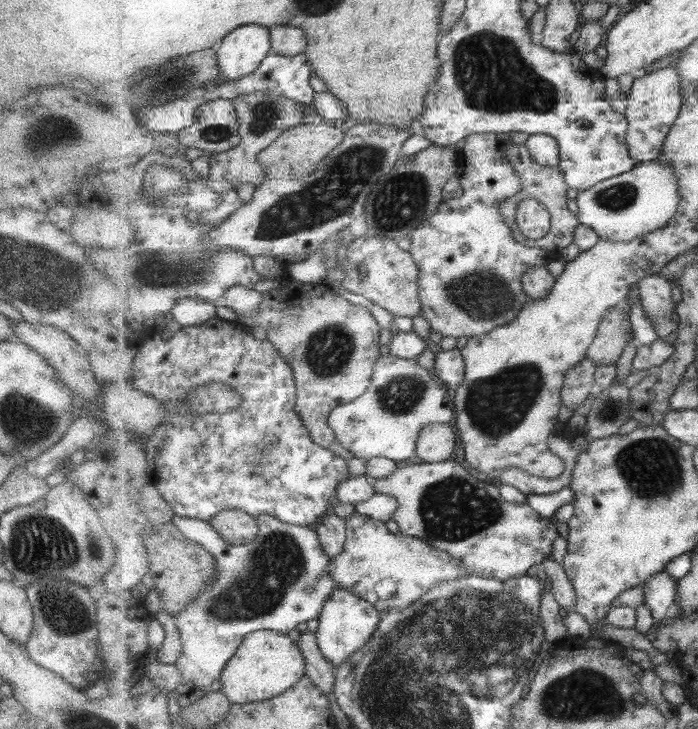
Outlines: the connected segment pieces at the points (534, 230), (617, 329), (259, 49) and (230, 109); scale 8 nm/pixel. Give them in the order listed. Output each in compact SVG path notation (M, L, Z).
M526 198L518 204L517 224L524 237L530 240L540 240L548 236L552 229L552 214L550 210L533 198Z
M620 307L611 308L601 321L597 338L593 341L592 346L589 347L588 357L593 359L597 366L617 365L621 355L625 352L625 347L627 347L632 340L634 340L634 334L629 317L625 317L622 314Z
M245 24L216 44L222 80L237 81L252 75L272 50L272 35L266 26Z
M217 98L203 103L197 108L195 123L177 133L178 139L188 148L198 148L208 154L224 153L241 143L239 118L232 100Z

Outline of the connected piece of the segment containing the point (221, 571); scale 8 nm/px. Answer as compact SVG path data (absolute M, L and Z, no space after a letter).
M265 514L258 519L260 531L257 538L249 544L237 546L227 543L210 522L175 515L172 523L186 537L205 547L217 560L215 581L211 581L189 607L175 616L183 638L183 651L176 664L183 672L183 683L175 690L176 698L180 708L189 708L201 698L221 691L221 674L249 633L273 630L287 634L289 630L295 630L301 622L318 619L338 584L327 572L331 557L321 545L317 532L311 528L286 524L277 517Z

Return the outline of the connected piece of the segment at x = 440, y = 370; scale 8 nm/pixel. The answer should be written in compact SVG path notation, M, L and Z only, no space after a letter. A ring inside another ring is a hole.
M461 349L440 350L435 356L433 371L446 389L457 392L465 381L466 374L465 357L462 355Z

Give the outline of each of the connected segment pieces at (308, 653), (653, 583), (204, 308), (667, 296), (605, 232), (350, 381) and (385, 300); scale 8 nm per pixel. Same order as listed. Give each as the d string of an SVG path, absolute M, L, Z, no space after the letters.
M303 632L297 640L306 660L306 675L323 692L334 692L336 683L335 666L320 649L316 633Z
M665 570L647 578L641 587L645 589L643 604L651 609L655 617L655 625L663 623L665 617L673 614L676 606L678 581Z
M181 298L170 312L173 320L182 326L199 326L215 318L217 306L200 299Z
M652 275L646 277L639 286L645 315L661 340L678 330L677 322L673 322L674 285L675 282L661 275Z
M661 162L638 163L631 172L608 178L577 197L581 225L595 229L597 235L614 242L630 242L637 236L662 229L677 215L681 204L679 174L673 166Z
M287 277L281 282L279 288L263 293L263 299L261 311L255 317L237 314L237 322L250 328L253 326L262 327L267 338L275 344L287 363L293 367L298 392L296 410L304 420L305 426L309 428L312 439L323 448L335 452L337 456L351 460L355 456L337 439L335 431L329 424L330 414L338 406L359 399L371 387L377 359L381 357L381 350L379 350L381 326L379 326L379 322L371 316L371 312L367 308L351 304L343 296L329 290L327 284L322 282L303 284Z
M368 235L349 243L351 260L347 262L345 278L339 283L343 288L355 294L361 294L373 304L385 309L397 318L422 315L420 300L420 266L416 264L412 253L399 248L397 240L381 236Z

